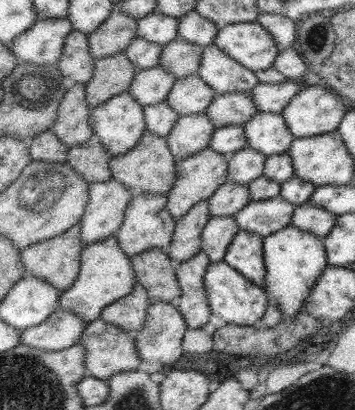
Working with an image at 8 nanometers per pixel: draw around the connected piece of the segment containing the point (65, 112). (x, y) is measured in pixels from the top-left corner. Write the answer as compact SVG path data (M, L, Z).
M76 83L64 92L58 107L57 119L49 128L63 144L70 148L83 144L94 135L89 126L91 107L86 102L85 84Z

